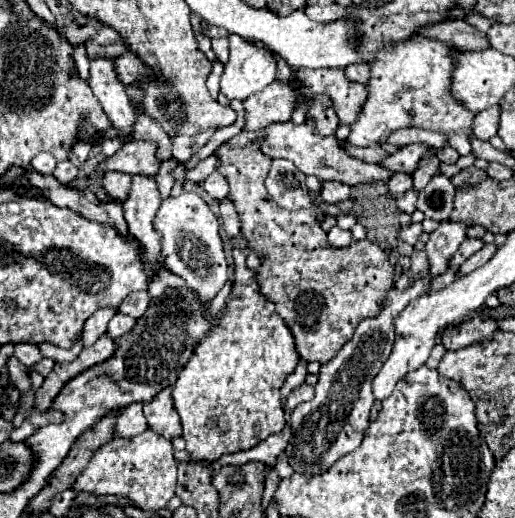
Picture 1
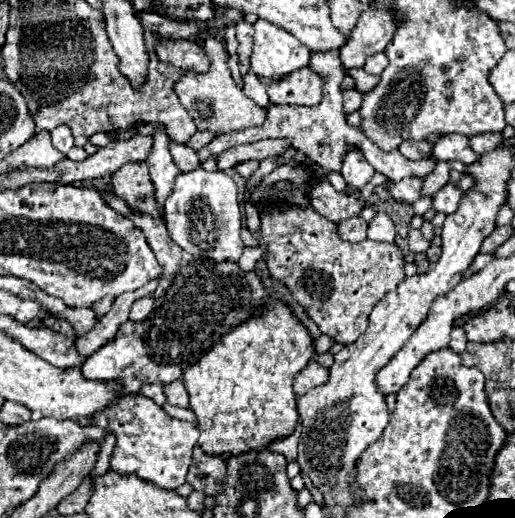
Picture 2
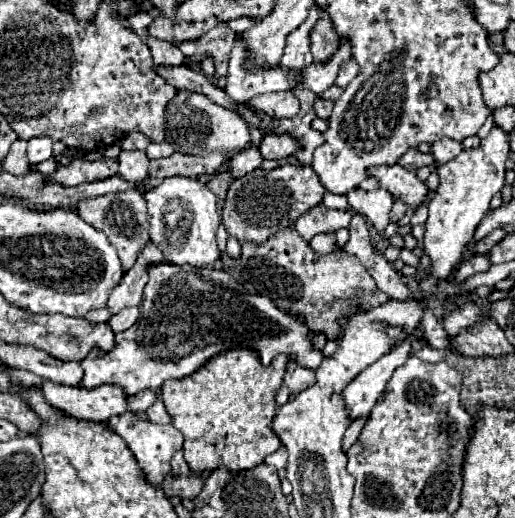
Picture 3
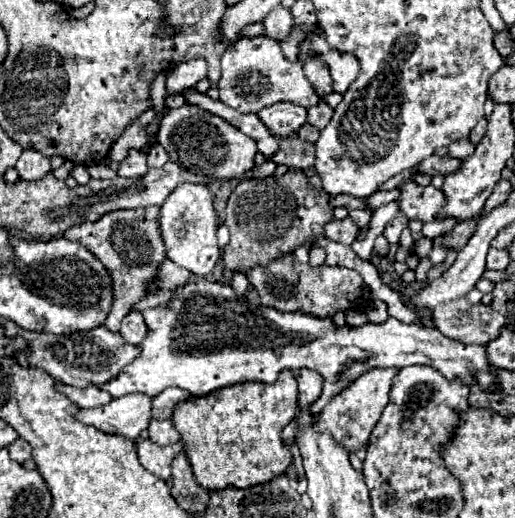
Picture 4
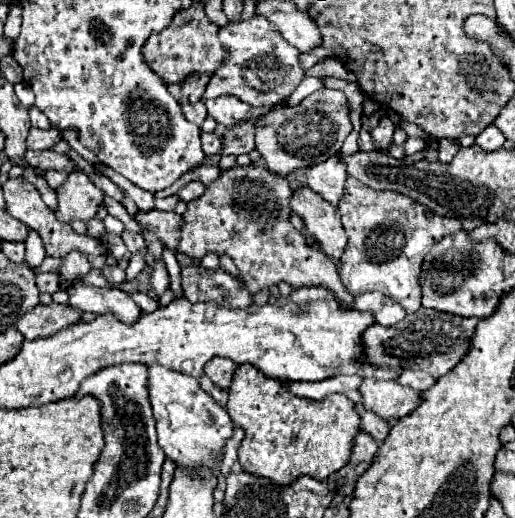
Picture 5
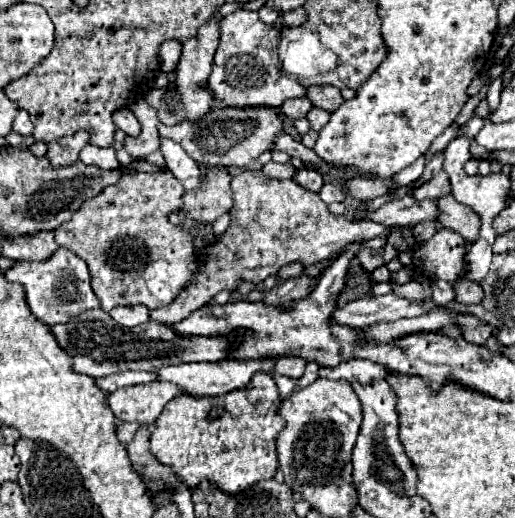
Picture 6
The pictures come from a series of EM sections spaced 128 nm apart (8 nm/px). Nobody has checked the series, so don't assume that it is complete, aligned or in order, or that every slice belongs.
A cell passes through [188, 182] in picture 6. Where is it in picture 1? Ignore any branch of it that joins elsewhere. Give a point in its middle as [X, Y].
[192, 247]

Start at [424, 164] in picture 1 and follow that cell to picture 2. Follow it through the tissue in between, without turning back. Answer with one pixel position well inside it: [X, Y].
[436, 181]

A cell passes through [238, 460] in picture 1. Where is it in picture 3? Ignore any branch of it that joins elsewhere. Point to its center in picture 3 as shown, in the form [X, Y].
[279, 460]

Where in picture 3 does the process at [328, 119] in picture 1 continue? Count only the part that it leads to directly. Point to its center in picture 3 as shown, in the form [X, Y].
[324, 109]

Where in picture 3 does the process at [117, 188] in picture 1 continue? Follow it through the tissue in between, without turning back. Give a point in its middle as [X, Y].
[123, 217]

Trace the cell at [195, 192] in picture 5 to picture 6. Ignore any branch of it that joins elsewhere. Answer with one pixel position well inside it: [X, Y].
[307, 178]

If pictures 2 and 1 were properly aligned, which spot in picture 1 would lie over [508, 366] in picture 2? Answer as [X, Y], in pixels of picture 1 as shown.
[491, 373]

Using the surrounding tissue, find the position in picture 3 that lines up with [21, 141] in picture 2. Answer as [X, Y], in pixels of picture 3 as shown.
[0, 158]

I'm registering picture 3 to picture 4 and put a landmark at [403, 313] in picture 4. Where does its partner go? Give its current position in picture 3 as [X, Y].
[395, 308]

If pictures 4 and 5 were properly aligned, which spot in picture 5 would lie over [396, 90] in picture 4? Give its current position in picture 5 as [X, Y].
[117, 85]

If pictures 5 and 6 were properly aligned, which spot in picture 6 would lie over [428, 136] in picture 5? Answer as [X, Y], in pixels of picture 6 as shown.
[86, 136]

